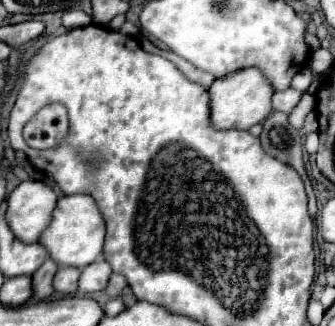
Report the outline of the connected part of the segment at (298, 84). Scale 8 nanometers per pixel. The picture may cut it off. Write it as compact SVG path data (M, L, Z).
M302 69L297 73L291 82L291 86L300 92L308 89L312 82L312 72L310 69Z

